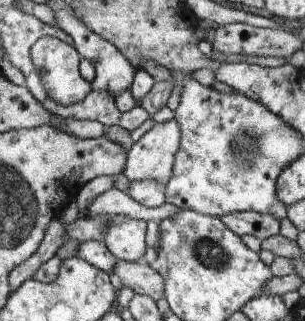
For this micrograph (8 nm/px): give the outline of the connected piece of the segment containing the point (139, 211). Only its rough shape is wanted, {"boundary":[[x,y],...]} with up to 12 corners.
{"boundary":[[127,192],[102,193],[87,212],[162,223],[182,211],[165,202],[150,208]]}

